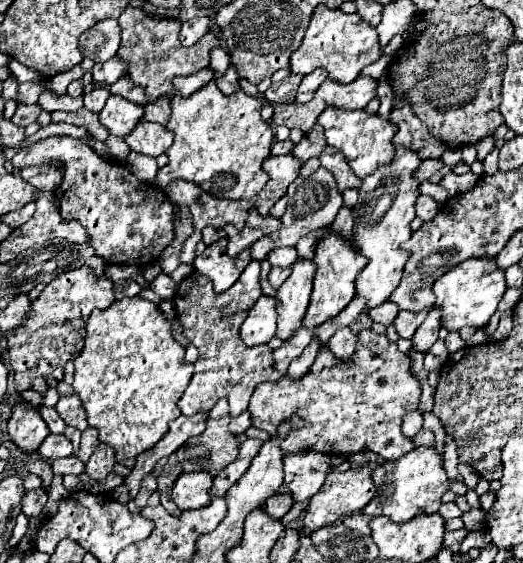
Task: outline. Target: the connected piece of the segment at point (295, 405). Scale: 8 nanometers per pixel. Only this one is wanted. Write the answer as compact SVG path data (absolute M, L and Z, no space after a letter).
M363 329L357 333L357 351L351 363L339 361L327 345L321 347L315 363L299 381L283 375L273 383L259 383L253 391L249 413L253 427L277 437L283 421L299 415L305 423L293 427L281 441L285 453L317 451L333 455L351 455L359 451L373 451L385 459L399 459L415 445L401 433L401 419L407 411L417 409L421 395L419 381L411 375L411 359L389 343L383 335Z

